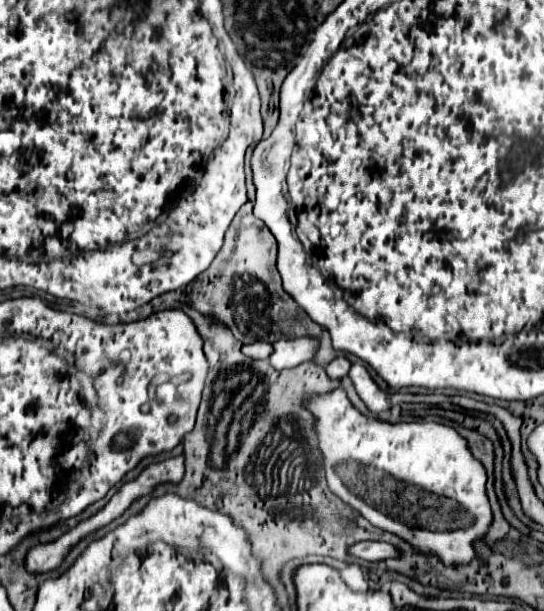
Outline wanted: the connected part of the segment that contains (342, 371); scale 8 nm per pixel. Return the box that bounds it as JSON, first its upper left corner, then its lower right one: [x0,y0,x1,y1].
[325,355,351,379]

